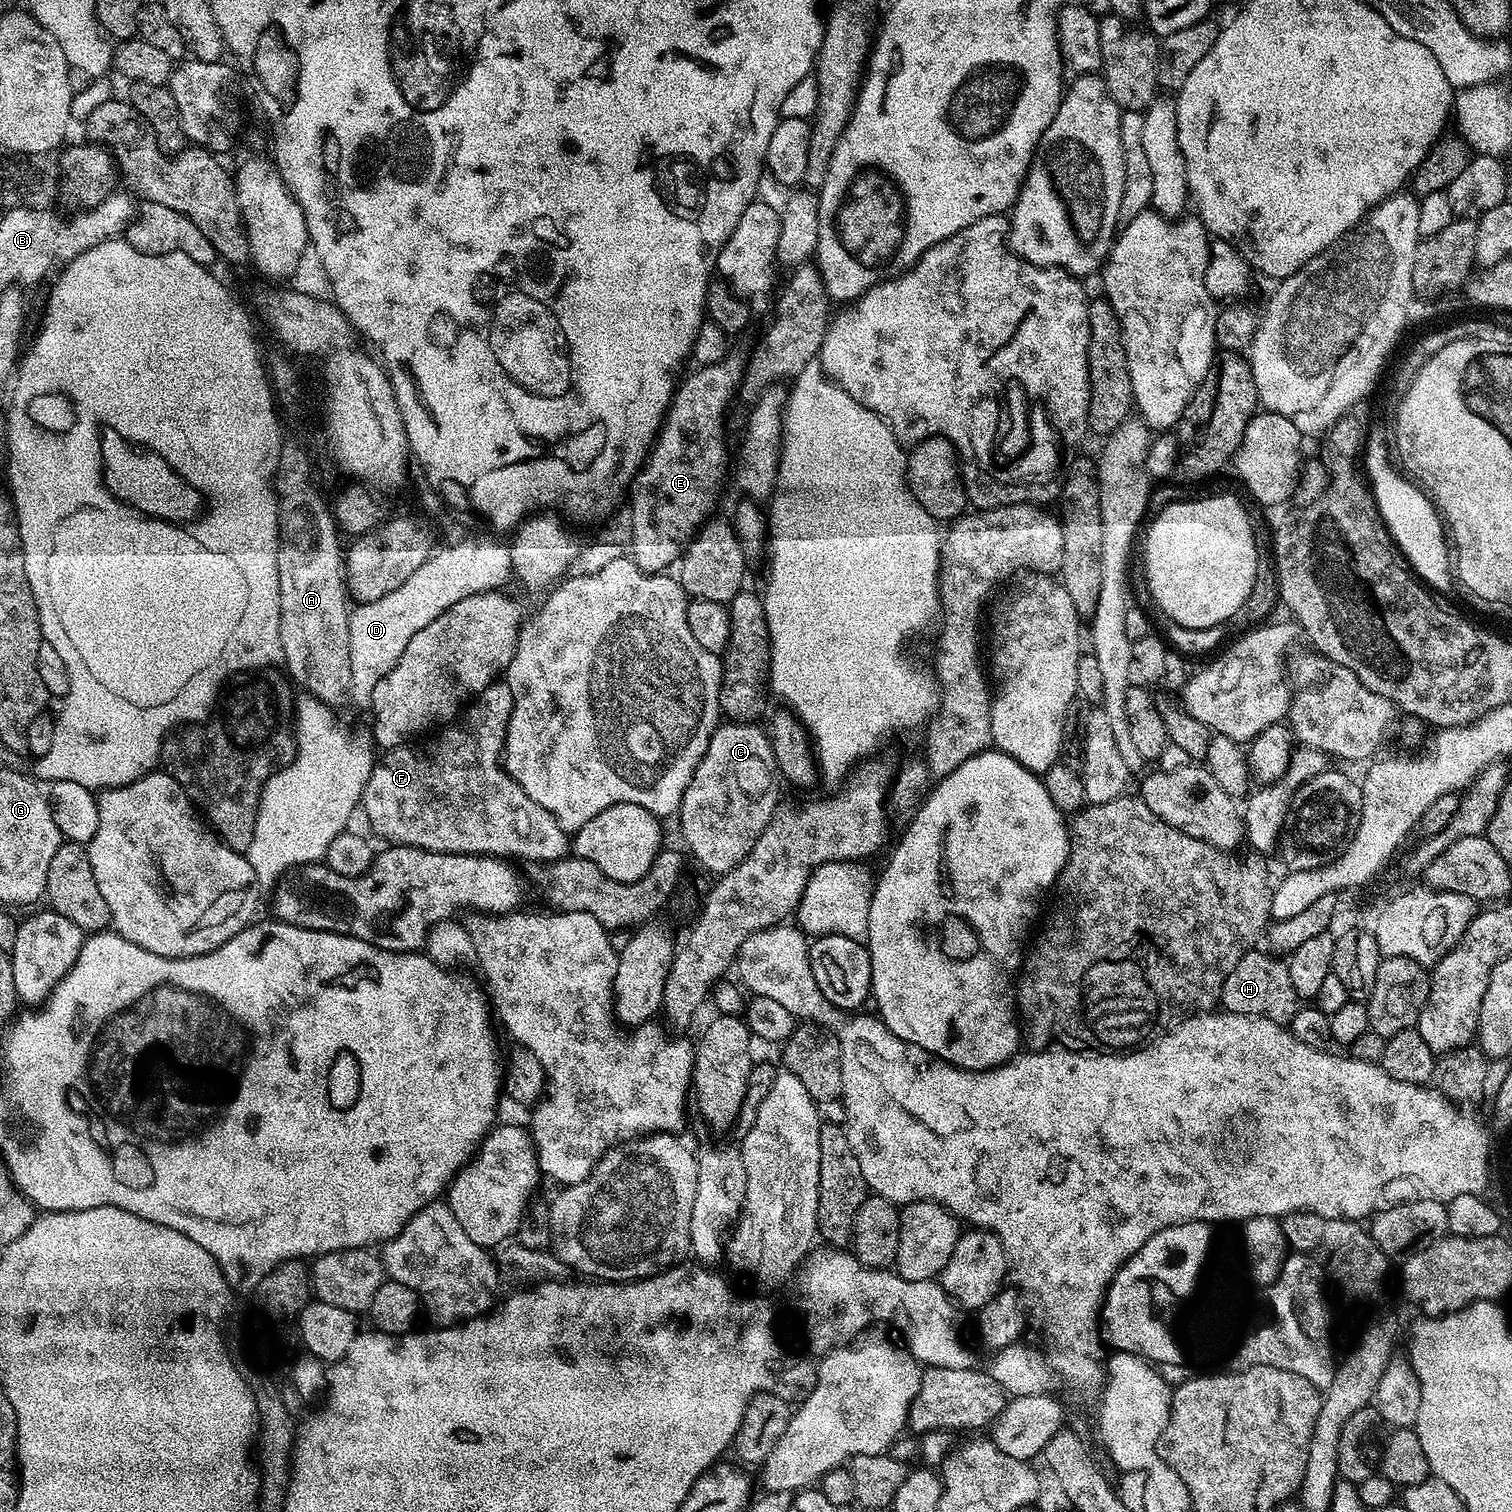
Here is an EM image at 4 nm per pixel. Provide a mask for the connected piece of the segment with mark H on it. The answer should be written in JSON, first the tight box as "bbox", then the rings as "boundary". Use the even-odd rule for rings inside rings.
{"bbox":[1220,950,1298,1026],"boundary":[[[1267,950],[1244,953],[1238,966],[1234,966],[1230,974],[1226,974],[1226,982],[1220,991],[1220,1004],[1225,1012],[1266,1018],[1281,1026],[1291,1025],[1298,1007],[1298,997],[1294,990],[1294,982],[1290,982],[1287,963]]]}

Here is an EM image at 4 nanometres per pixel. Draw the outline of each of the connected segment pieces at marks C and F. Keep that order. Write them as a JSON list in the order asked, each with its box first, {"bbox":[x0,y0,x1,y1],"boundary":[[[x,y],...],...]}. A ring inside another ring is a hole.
[{"bbox":[678,722,781,874],"boundary":[[[724,722],[717,726],[710,738],[710,746],[706,746],[706,754],[702,754],[702,762],[698,762],[690,778],[690,786],[686,786],[684,791],[678,813],[680,832],[684,835],[684,844],[692,851],[693,858],[708,872],[723,874],[738,866],[742,858],[746,858],[756,839],[764,833],[778,809],[776,799],[780,796],[781,781],[778,779],[769,733],[760,727],[759,723],[735,722]]]},{"bbox":[362,682,513,853],"boundary":[[[493,682],[451,723],[433,731],[417,748],[387,749],[364,781],[362,812],[364,808],[368,815],[371,835],[381,836],[388,846],[456,853],[456,842],[468,828],[464,824],[482,820],[476,812],[510,810],[510,792],[504,788],[510,790],[508,779],[512,775],[504,769],[502,757],[513,706],[510,686]]]}]

